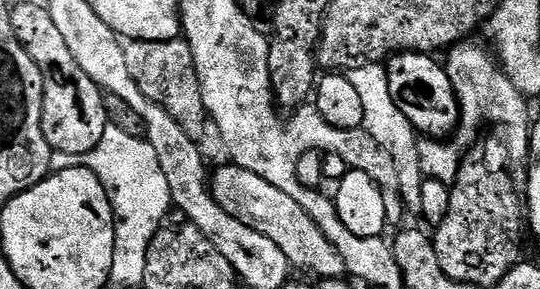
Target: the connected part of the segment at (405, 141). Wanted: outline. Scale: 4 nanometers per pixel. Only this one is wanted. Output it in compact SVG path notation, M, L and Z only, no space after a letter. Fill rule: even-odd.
M385 65L361 66L349 71L348 76L364 104L362 126L392 155L392 160L396 160L398 190L402 194L403 204L407 211L420 211L420 188L424 181L420 166L420 152L418 151L420 135L408 120L408 116L404 116L404 112L400 112L400 108L396 108L396 100L392 100L392 92L388 88Z

